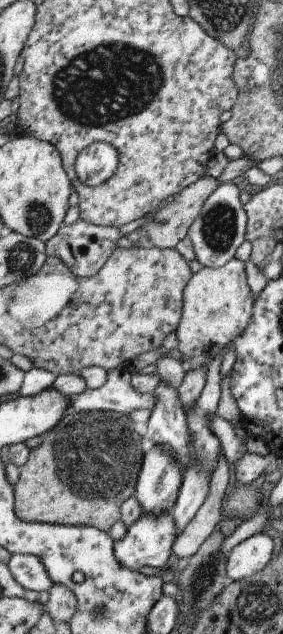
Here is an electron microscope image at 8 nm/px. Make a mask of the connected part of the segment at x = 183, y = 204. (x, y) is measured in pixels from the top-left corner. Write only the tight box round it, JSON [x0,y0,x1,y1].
[143,176,218,248]

